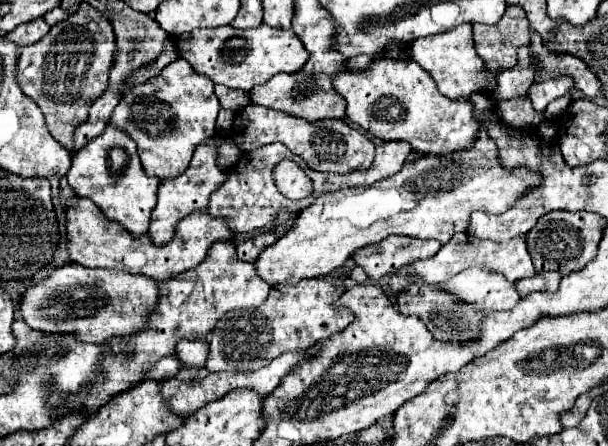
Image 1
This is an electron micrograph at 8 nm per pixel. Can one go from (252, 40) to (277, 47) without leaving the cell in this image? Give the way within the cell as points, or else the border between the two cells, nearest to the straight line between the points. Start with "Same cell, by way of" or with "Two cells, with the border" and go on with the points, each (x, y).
Same cell, by way of (265, 42)

